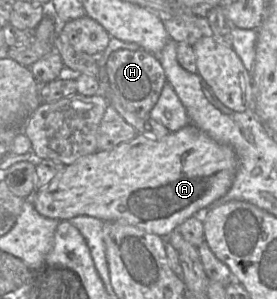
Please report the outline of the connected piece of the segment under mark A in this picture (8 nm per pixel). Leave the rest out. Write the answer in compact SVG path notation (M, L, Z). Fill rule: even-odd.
M189 123L180 130L169 132L168 135L159 139L150 139L138 134L132 140L121 143L111 150L97 151L93 154L81 157L73 164L66 165L65 168L57 174L47 186L38 188L34 195L30 198L30 201L40 215L46 218L58 220L59 222L69 221L77 216L90 216L100 219L103 222L124 222L147 233L167 238L171 233L177 230L184 221L195 217L196 215L201 215L202 217L205 211L219 201L230 189L237 168L238 158L233 148L216 142L209 135L200 130L200 128L196 125Z

